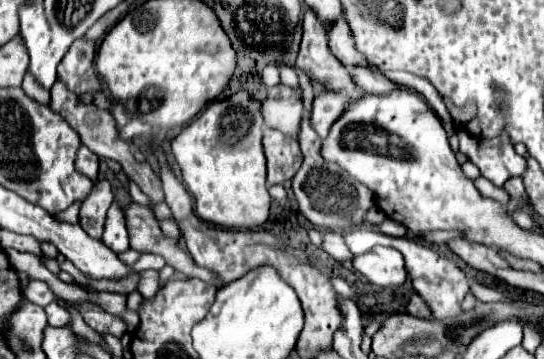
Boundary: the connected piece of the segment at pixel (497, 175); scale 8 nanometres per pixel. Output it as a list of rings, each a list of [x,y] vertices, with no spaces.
[[[458,130],[456,136],[460,140],[460,152],[476,164],[480,174],[492,180],[494,186],[502,188],[508,178],[524,176],[527,161],[514,152],[512,142],[506,136],[488,140],[488,146],[468,146],[468,134],[464,130]]]

